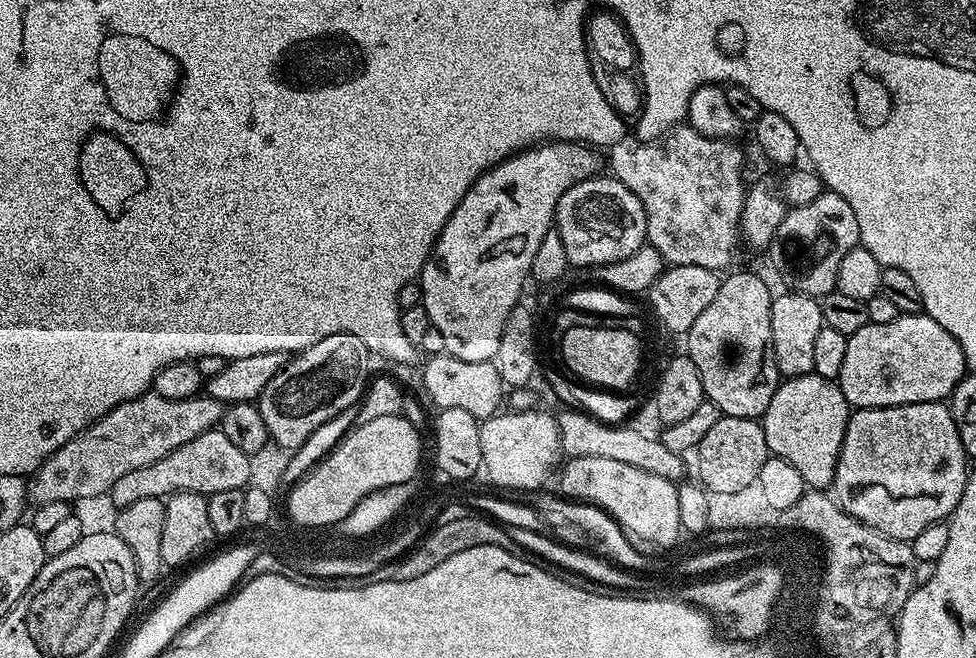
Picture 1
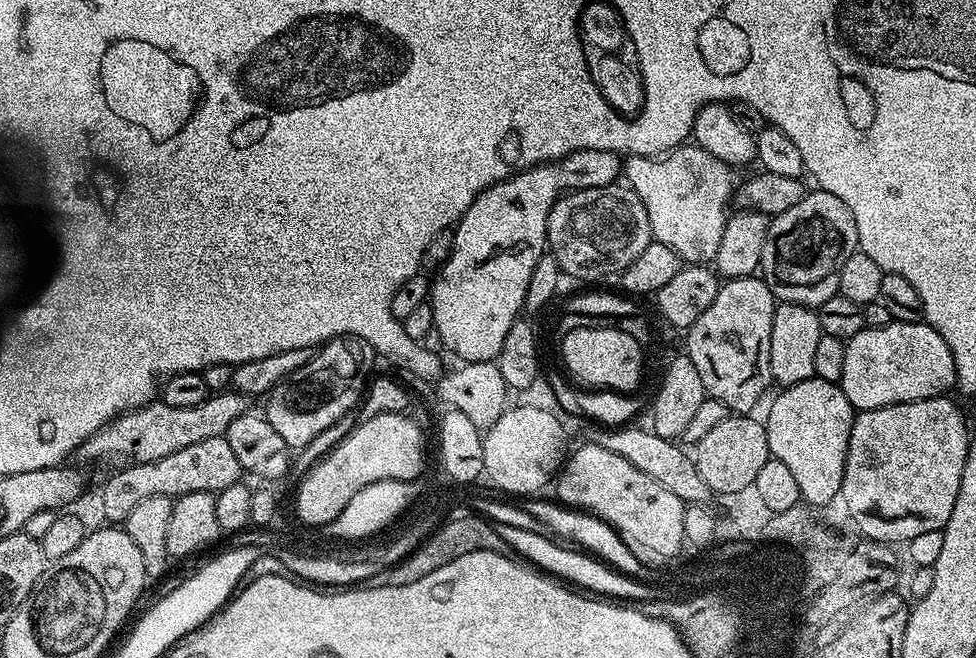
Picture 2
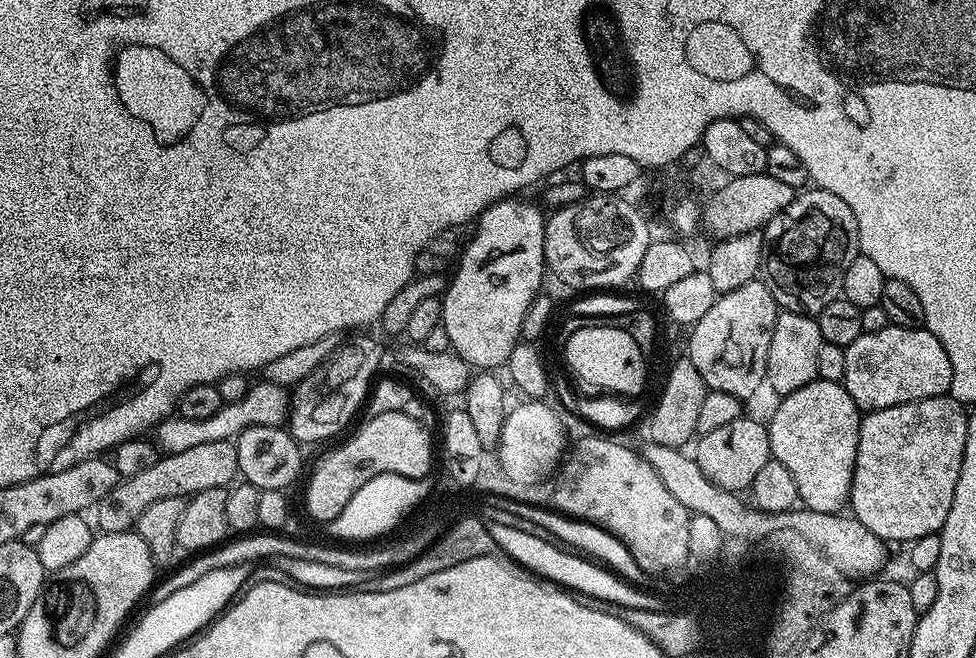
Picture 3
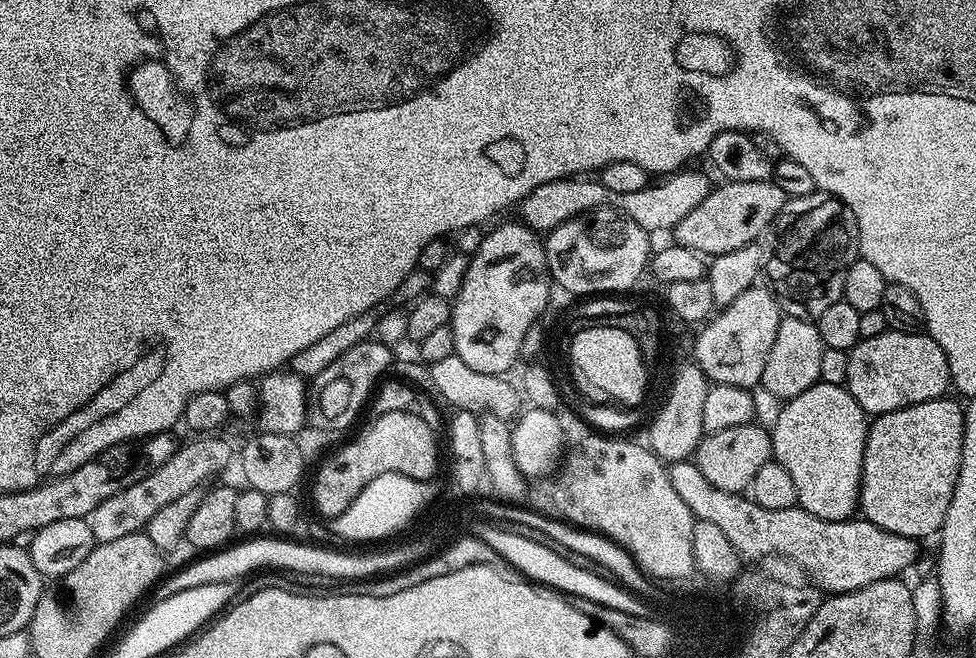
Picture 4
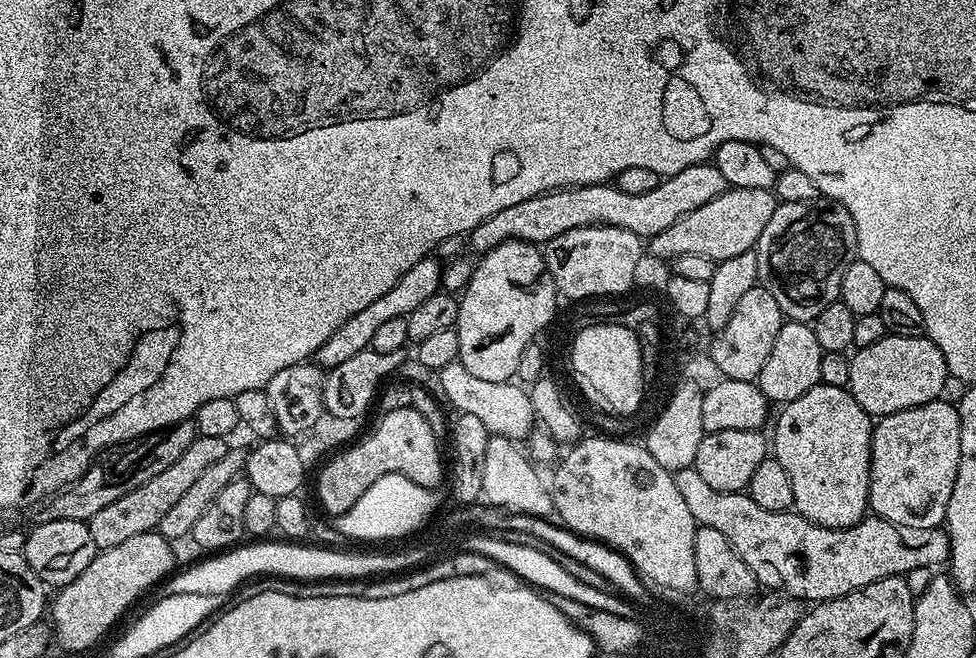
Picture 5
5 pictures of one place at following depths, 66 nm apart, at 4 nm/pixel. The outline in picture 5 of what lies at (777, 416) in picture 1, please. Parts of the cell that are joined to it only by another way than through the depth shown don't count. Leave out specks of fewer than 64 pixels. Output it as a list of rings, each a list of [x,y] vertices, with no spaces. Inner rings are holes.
[[[822,383],[806,390],[802,398],[794,398],[794,402],[783,405],[779,412],[776,433],[770,436],[770,444],[774,449],[774,459],[790,474],[790,486],[794,486],[795,511],[810,522],[827,528],[849,528],[863,520],[869,511],[873,417],[862,410],[862,406],[858,406],[847,388]]]

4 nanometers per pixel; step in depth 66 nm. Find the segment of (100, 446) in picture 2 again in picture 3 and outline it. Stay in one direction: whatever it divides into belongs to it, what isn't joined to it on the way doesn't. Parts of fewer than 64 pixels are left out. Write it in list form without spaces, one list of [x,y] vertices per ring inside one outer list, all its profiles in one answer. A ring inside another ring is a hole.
[[[253,383],[240,401],[224,403],[206,418],[182,418],[173,414],[168,419],[161,420],[154,429],[154,443],[157,449],[164,454],[182,454],[182,450],[203,446],[206,442],[235,441],[236,437],[242,434],[242,430],[250,426],[281,427],[288,418],[289,393],[276,384],[259,383]]]

